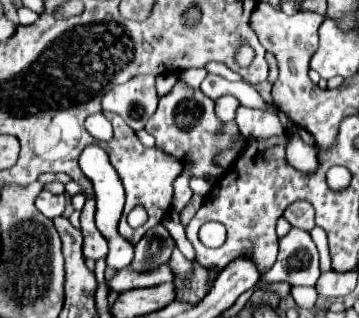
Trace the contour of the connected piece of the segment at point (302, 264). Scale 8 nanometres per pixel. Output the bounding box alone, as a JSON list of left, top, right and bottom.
[259,227,319,287]

